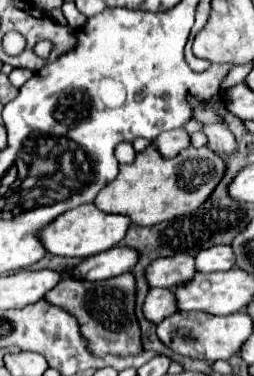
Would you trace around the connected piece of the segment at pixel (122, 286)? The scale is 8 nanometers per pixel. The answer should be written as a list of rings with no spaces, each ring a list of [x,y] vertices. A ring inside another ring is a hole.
[[[132,272],[100,282],[62,278],[60,284],[52,288],[44,298],[78,320],[80,334],[88,342],[88,350],[94,356],[134,356],[144,350],[140,324],[136,320],[136,278]]]

